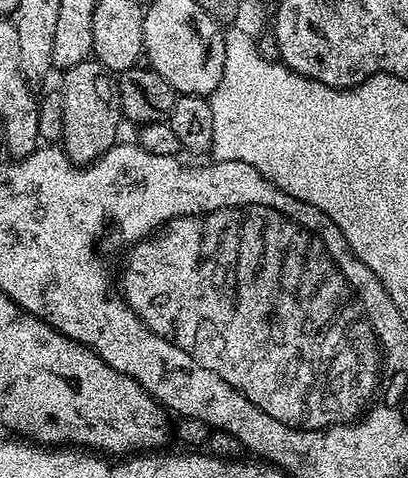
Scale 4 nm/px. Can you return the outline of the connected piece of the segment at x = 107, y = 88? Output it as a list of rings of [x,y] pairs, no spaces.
[[[89,60],[71,66],[63,75],[64,86],[62,93],[64,95],[64,136],[62,139],[62,149],[73,162],[77,164],[92,164],[111,148],[117,145],[120,134],[120,110],[122,114],[122,102],[118,97],[118,82],[114,79],[113,71],[107,70],[105,66],[95,60]]]

